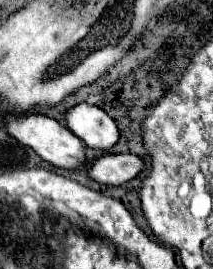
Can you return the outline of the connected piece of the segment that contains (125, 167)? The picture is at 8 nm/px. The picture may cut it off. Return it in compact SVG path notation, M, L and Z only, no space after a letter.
M105 153L91 165L91 177L103 185L125 185L145 169L145 161L137 155Z

